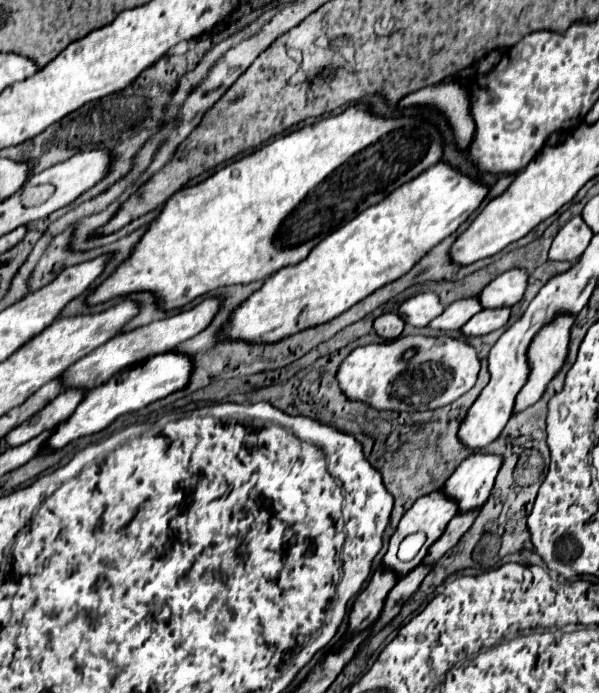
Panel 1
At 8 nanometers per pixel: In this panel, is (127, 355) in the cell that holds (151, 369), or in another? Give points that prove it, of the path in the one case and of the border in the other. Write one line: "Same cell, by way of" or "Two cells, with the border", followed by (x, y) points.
Two cells, with the border (112, 378), (112, 376), (124, 371), (126, 368), (145, 362), (149, 357), (172, 351)

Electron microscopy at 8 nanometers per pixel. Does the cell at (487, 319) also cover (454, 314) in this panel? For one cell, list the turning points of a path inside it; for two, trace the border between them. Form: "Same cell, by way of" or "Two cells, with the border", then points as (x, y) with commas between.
Two cells, with the border (461, 330), (462, 326), (474, 314), (481, 312), (483, 309)

